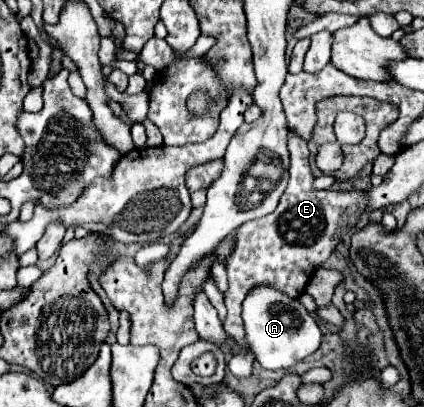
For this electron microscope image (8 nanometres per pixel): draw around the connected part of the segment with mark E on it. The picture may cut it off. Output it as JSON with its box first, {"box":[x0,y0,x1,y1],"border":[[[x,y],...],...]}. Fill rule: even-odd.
{"box":[224,129,366,347],"border":[[[288,129],[288,151],[290,179],[278,207],[266,217],[246,221],[246,225],[240,225],[232,233],[234,249],[228,257],[230,289],[226,291],[228,317],[224,329],[244,347],[246,339],[240,319],[240,305],[246,293],[258,283],[270,283],[290,297],[300,297],[316,267],[320,267],[334,253],[342,237],[356,227],[360,215],[366,211],[366,189],[314,189],[314,175],[310,173],[308,163],[308,141],[304,137],[298,137],[294,129]]]}

